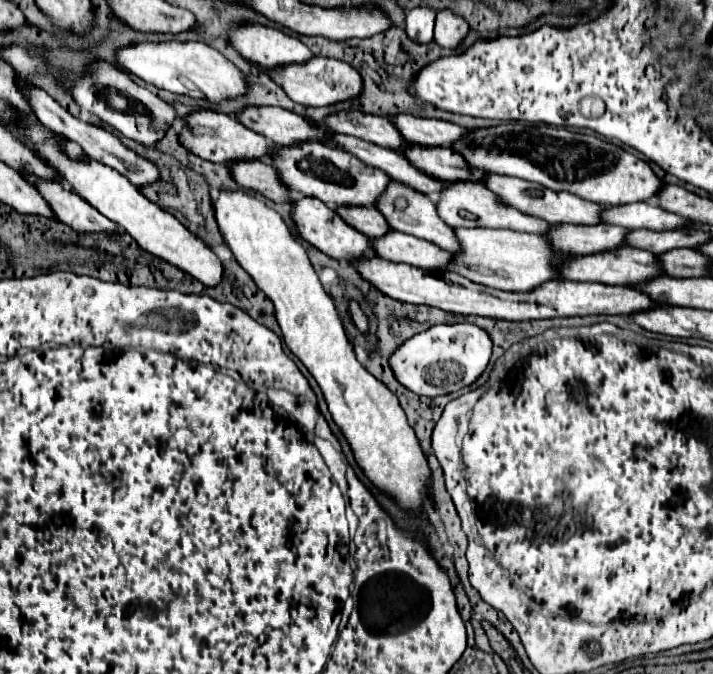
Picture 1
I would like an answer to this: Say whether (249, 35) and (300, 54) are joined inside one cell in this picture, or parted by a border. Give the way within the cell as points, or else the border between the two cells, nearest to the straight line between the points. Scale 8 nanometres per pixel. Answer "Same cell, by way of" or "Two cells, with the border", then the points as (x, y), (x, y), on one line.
Same cell, by way of (274, 49)

